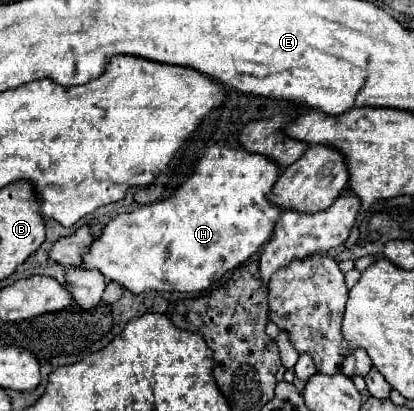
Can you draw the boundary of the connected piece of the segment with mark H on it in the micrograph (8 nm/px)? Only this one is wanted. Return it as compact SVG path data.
M209 146L203 158L197 162L195 172L167 200L115 216L83 254L81 268L97 268L105 278L119 282L133 294L141 294L145 290L207 290L225 272L247 262L271 236L281 210L265 198L277 178L279 168L275 168L275 164L269 160L263 160L263 156L251 156L241 148Z

